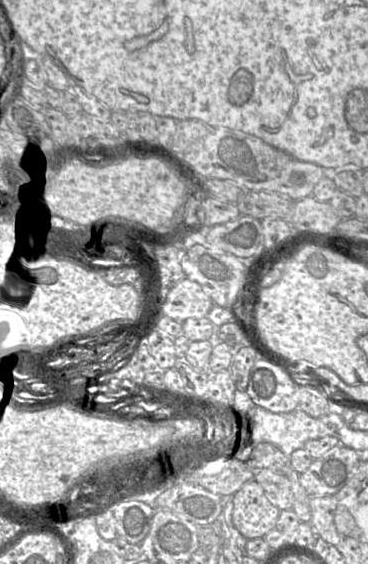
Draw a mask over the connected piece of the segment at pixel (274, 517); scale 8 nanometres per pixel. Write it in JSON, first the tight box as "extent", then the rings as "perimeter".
{"extent":[232,479,280,540],"perimeter":[[[254,479],[232,497],[232,523],[247,540],[263,538],[276,528],[280,510]]]}

